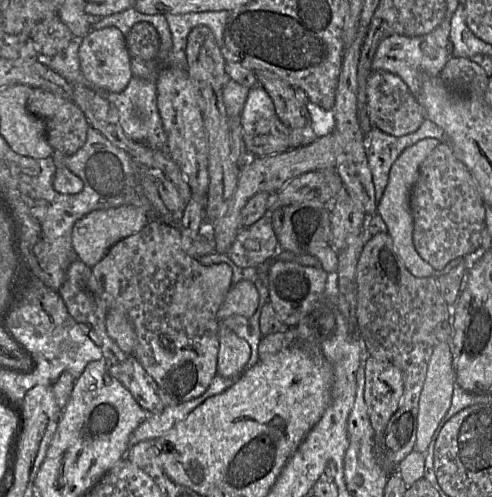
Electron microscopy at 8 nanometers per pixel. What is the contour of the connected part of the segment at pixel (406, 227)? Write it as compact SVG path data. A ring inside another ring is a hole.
M425 138L406 148L393 163L387 186L383 192L377 212L382 217L391 236L394 249L408 271L415 277L434 276L435 270L418 254L413 243L414 220L410 206L411 191L418 179L419 168L428 155L439 145L436 138Z

